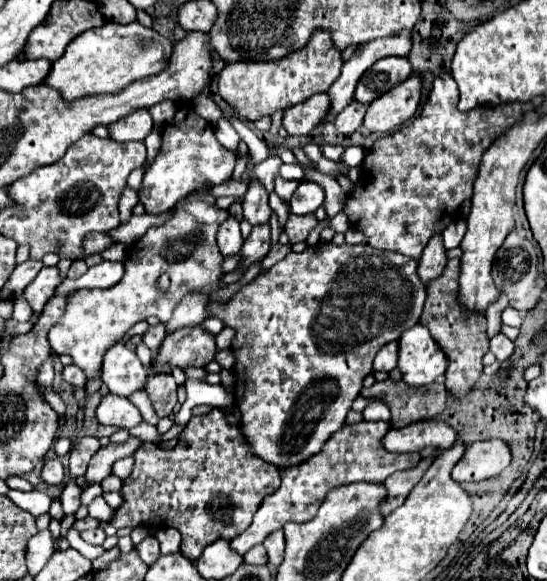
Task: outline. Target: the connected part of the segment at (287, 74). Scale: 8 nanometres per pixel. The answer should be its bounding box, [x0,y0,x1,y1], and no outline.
[218,29,342,121]

